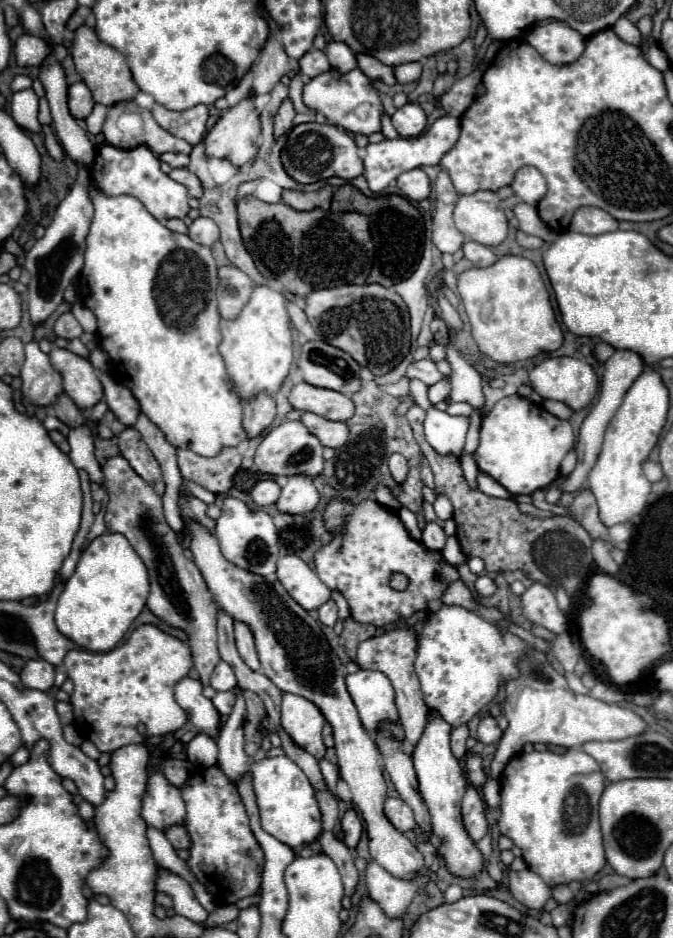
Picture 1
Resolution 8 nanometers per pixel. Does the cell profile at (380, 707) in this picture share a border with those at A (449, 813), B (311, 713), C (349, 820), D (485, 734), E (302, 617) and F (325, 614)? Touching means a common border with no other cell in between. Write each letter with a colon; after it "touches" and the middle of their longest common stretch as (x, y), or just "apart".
A: apart
B: apart
C: apart
D: apart
E: touches (356, 707)
F: apart

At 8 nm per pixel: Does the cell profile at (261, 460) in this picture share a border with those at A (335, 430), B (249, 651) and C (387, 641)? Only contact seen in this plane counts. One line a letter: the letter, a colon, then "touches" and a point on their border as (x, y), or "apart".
A: touches (311, 432)
B: apart
C: apart

